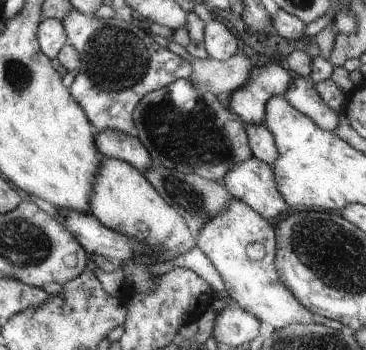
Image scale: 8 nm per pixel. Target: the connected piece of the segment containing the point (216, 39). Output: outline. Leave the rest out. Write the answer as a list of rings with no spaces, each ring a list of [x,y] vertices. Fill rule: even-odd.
[[[212,19],[205,22],[205,49],[210,58],[226,62],[239,50],[239,41],[231,33],[231,27]]]

